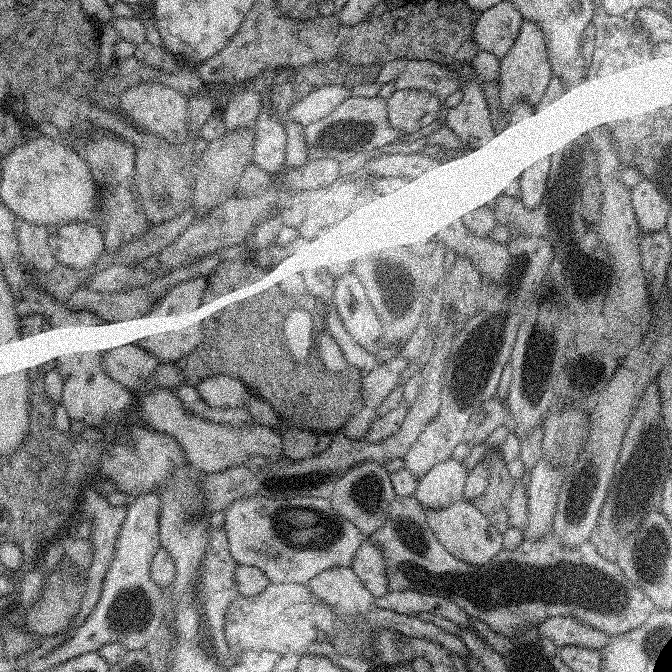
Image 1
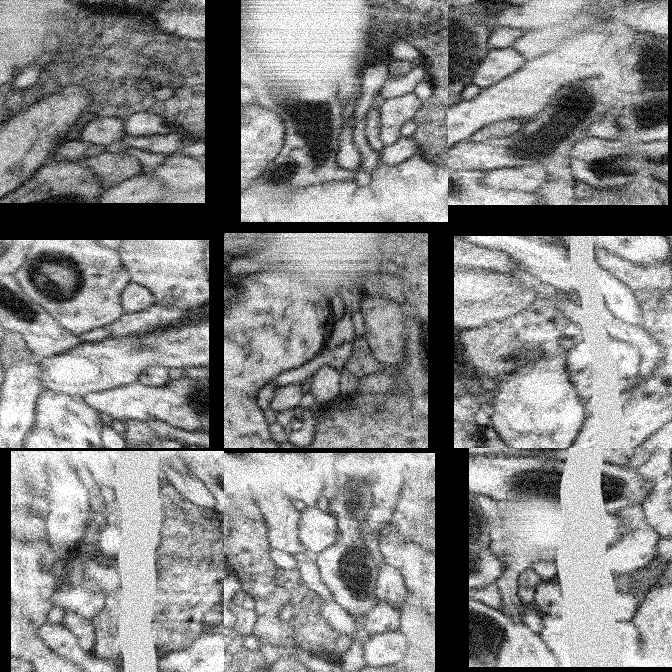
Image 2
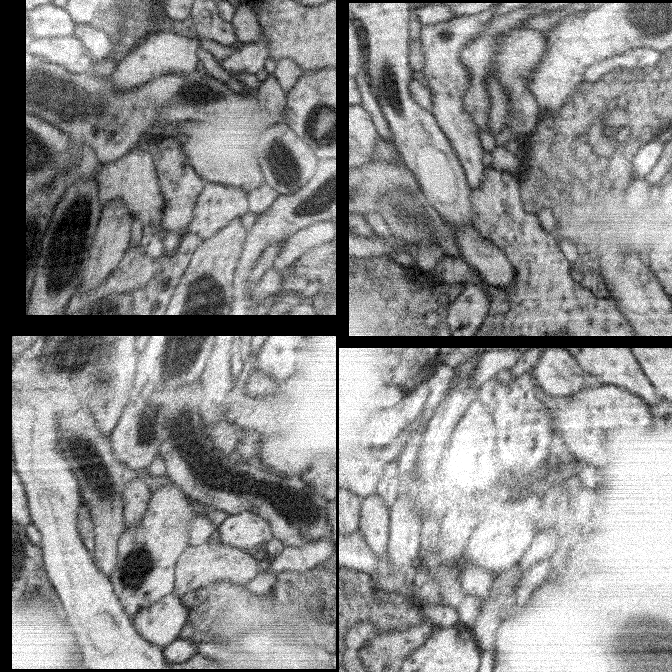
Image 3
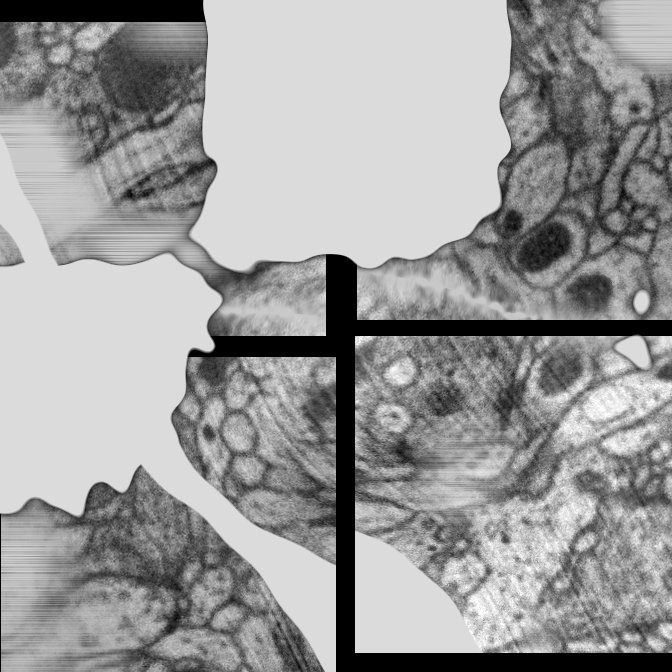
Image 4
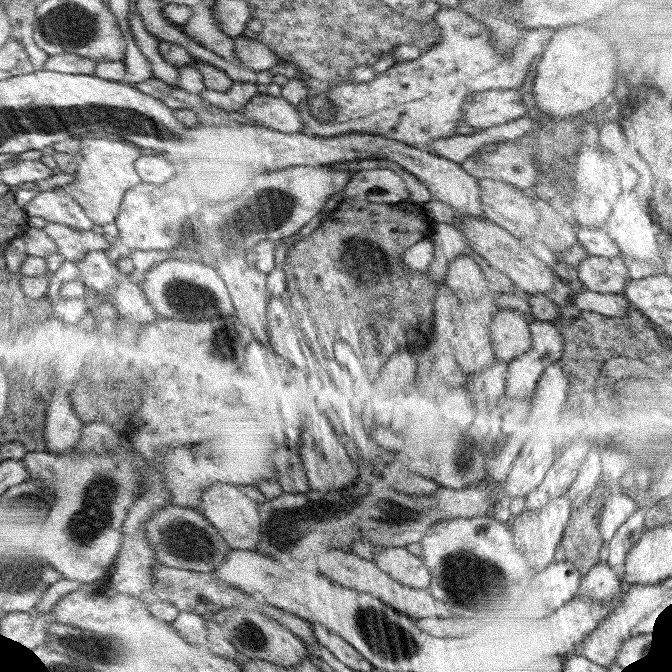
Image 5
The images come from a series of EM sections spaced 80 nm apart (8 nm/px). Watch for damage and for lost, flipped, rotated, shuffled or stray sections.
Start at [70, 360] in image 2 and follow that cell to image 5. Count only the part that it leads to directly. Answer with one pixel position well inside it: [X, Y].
[0, 117]

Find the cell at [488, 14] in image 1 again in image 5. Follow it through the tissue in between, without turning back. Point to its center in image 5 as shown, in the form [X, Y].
[547, 592]

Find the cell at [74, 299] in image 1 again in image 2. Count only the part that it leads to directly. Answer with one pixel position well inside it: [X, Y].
[660, 279]

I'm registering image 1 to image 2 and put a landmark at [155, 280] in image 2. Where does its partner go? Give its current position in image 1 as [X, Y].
[261, 601]

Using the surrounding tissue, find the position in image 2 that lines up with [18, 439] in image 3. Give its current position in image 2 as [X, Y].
[565, 54]

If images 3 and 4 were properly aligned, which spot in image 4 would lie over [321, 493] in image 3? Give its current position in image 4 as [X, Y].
[228, 396]

